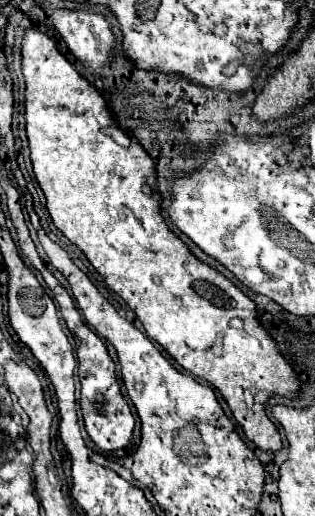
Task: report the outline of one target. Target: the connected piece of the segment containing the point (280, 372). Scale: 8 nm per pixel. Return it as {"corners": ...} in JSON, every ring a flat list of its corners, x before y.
{"corners":[[35,27,25,29,21,41,21,67,25,77,25,121,33,171,47,197,53,225,85,253,105,283,137,313,151,339,155,339,181,367,219,389,245,437,259,449,279,451,279,431,277,427,259,427,263,425,259,407,263,409,271,393,291,397,299,389,299,381,287,359,277,351,273,339,259,325,255,303,227,277,191,255,185,243,167,227,159,211,159,193,143,193,143,185,155,185,155,165,151,157,137,139,131,141,129,147,121,147,101,131,111,125,111,115,103,97,59,53,49,35]]}

